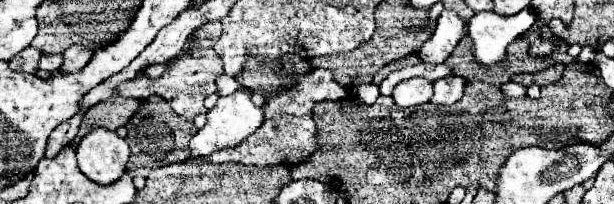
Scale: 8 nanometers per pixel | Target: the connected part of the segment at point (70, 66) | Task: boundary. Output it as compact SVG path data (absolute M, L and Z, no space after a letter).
M81 43L71 45L71 47L65 51L65 63L63 63L63 67L61 67L59 71L63 71L63 73L79 71L81 67L87 65L87 61L91 59L91 53L93 53L91 47L85 47L85 45L81 45Z

